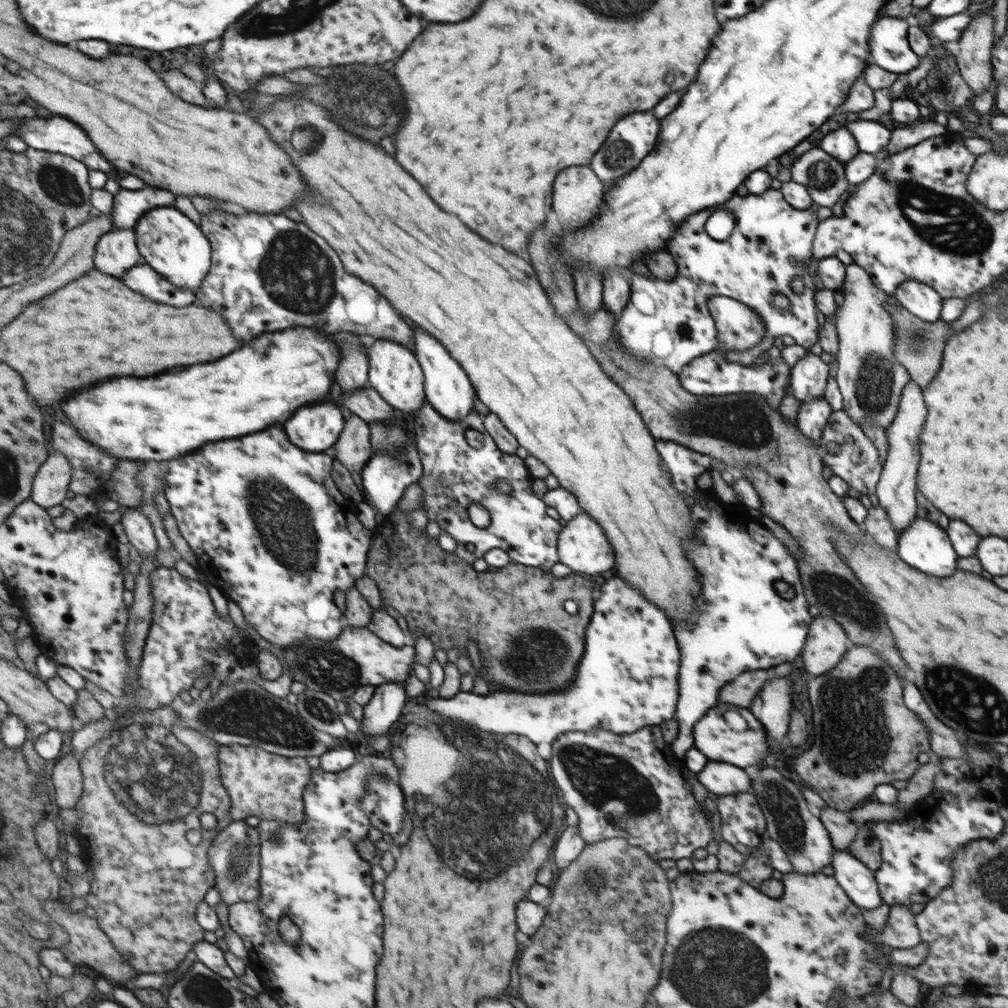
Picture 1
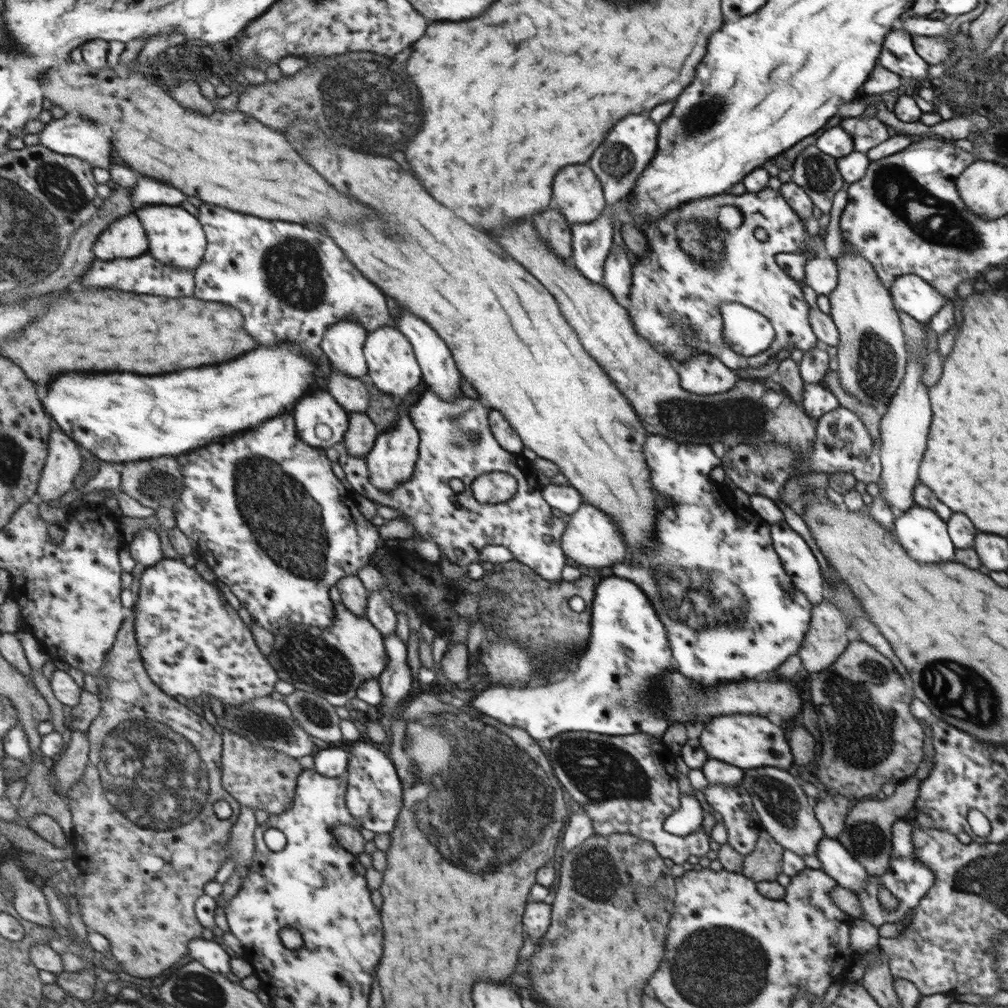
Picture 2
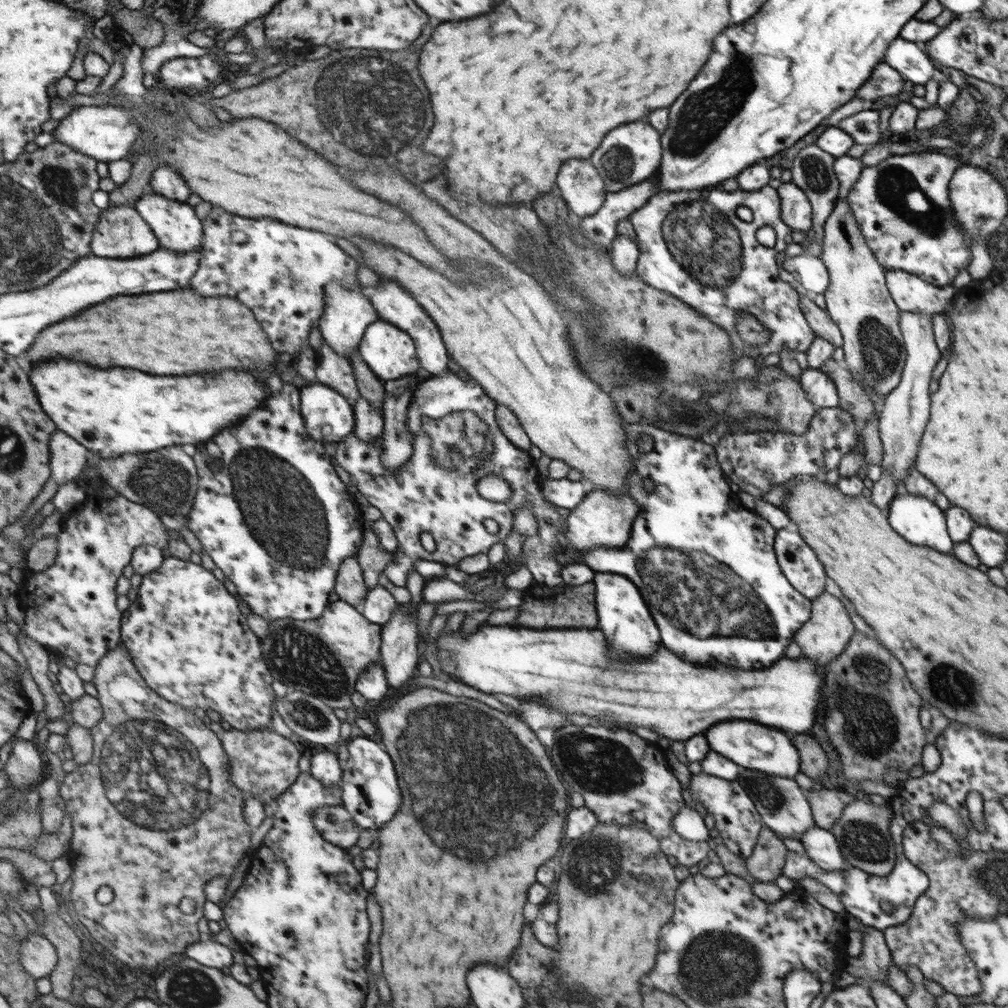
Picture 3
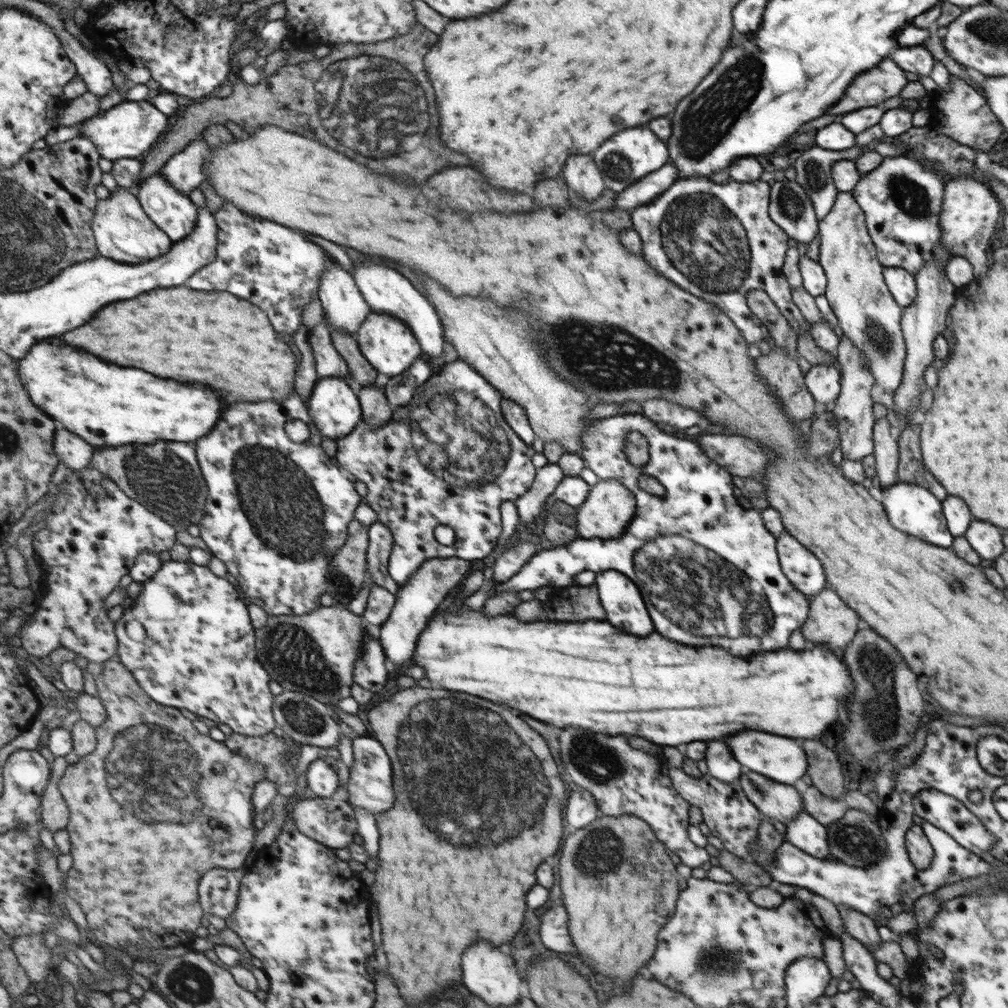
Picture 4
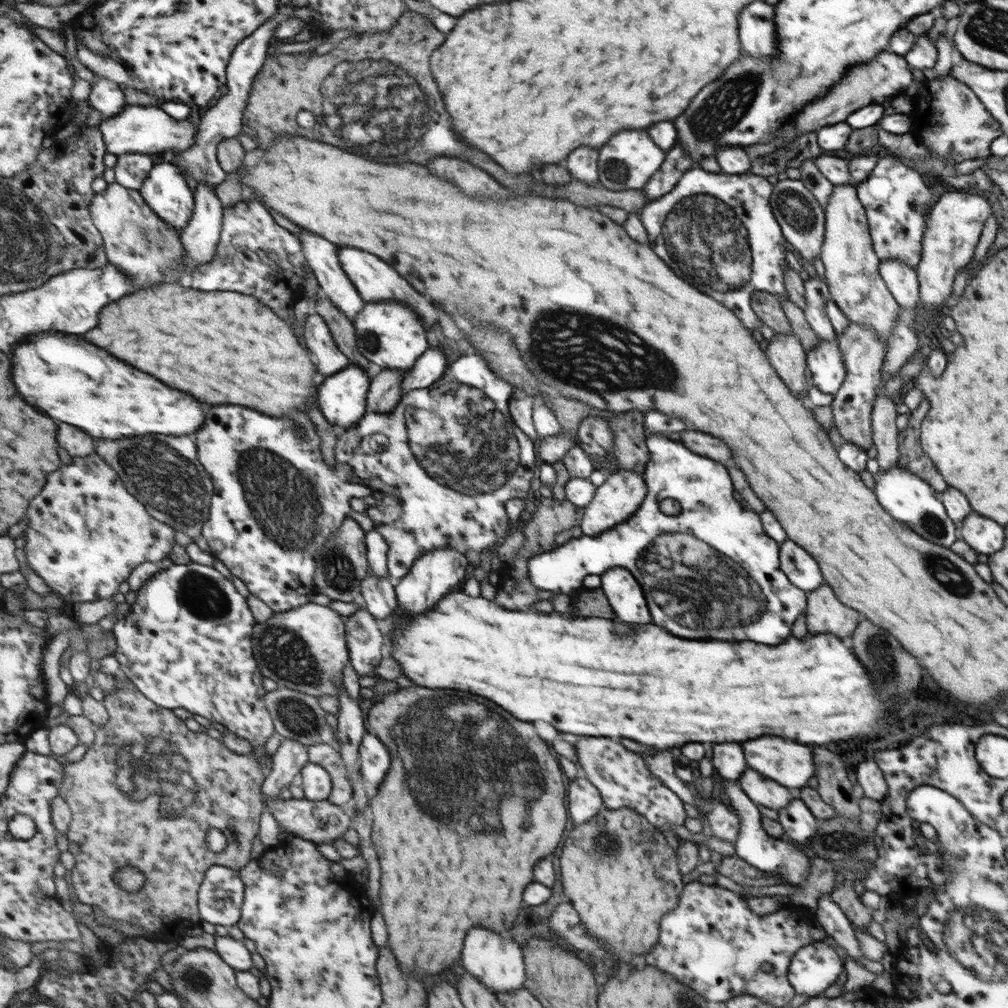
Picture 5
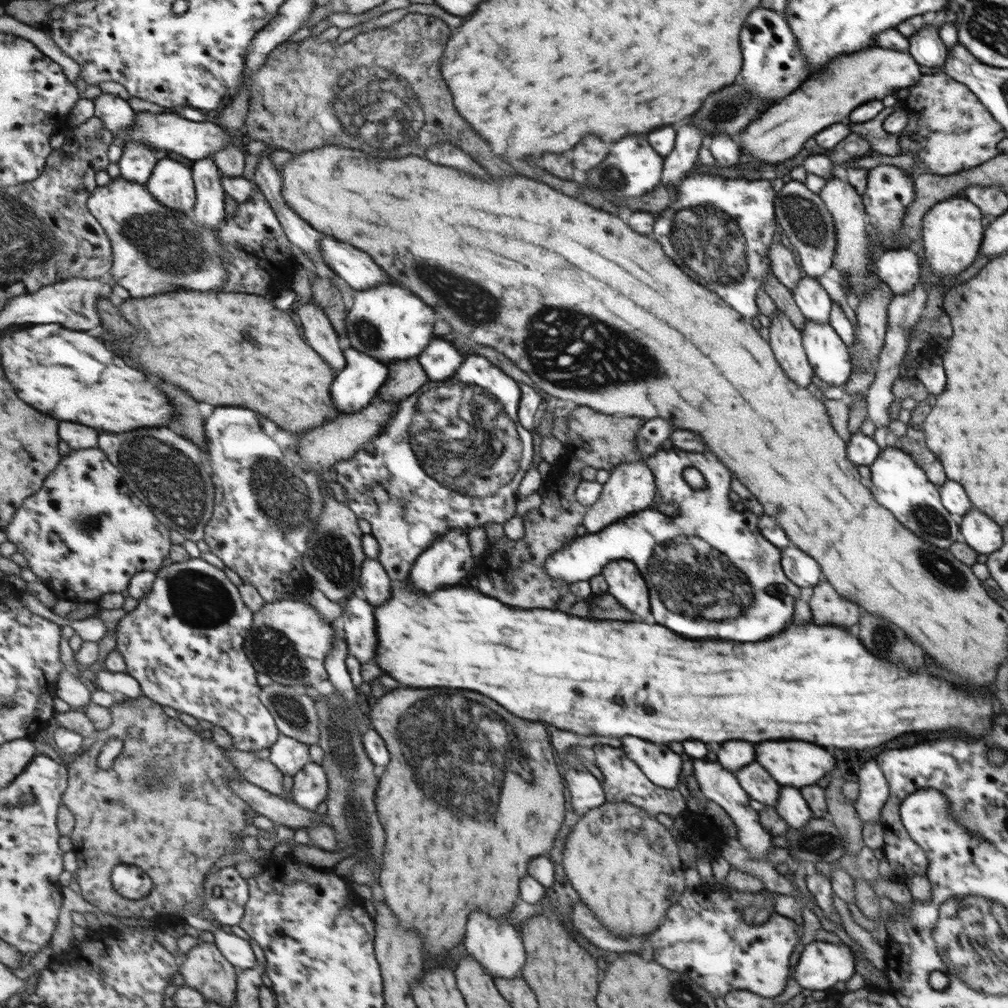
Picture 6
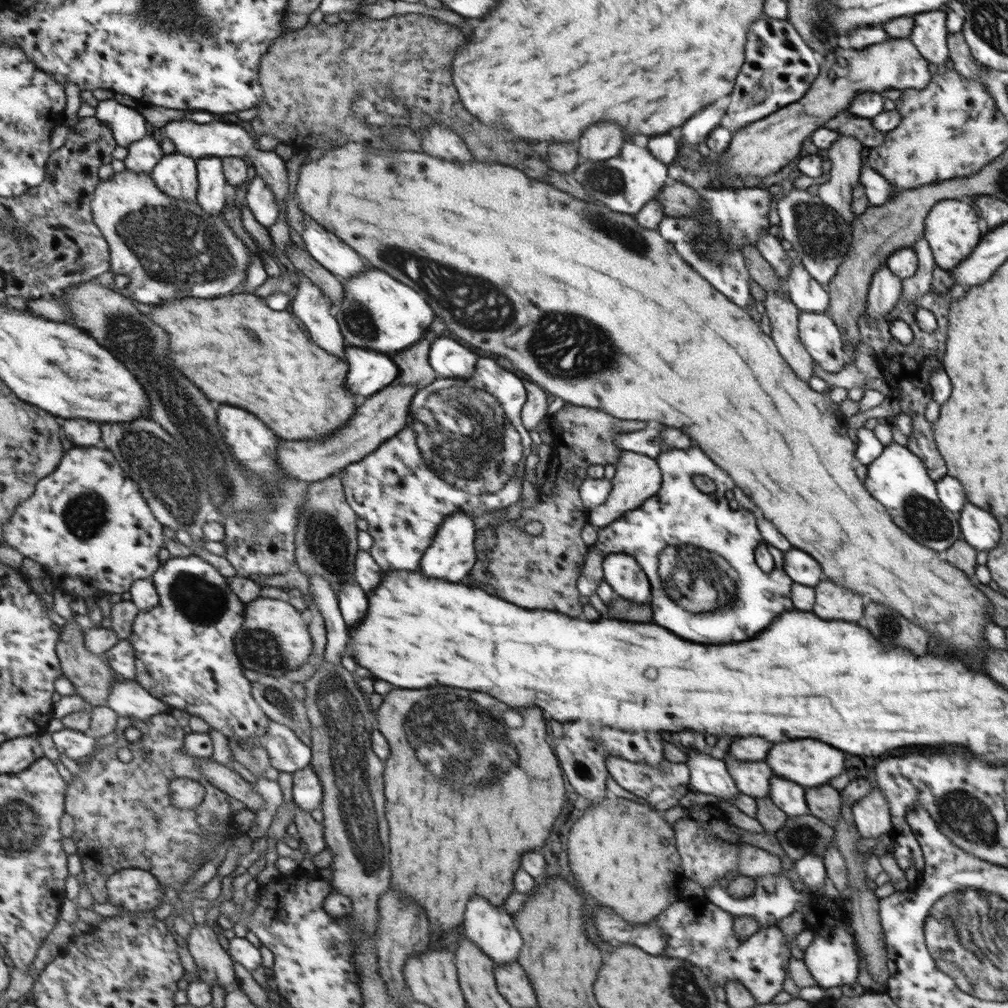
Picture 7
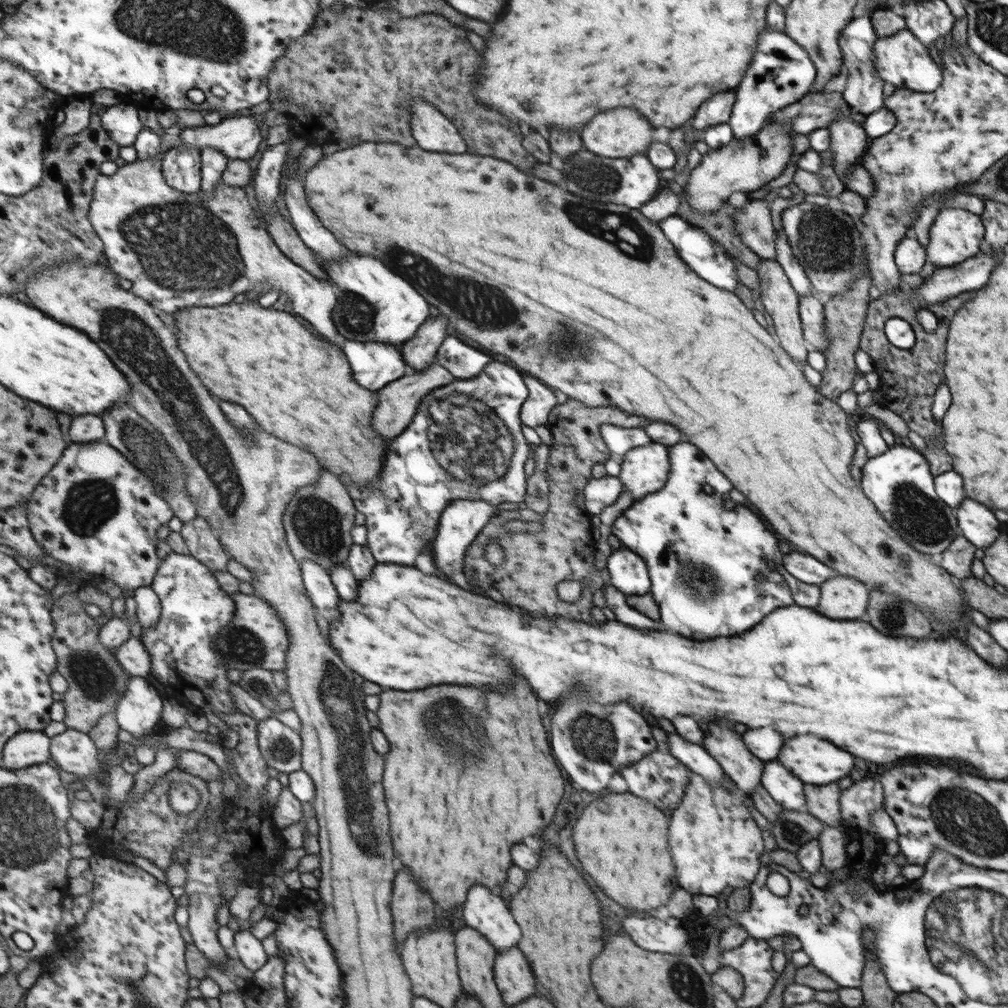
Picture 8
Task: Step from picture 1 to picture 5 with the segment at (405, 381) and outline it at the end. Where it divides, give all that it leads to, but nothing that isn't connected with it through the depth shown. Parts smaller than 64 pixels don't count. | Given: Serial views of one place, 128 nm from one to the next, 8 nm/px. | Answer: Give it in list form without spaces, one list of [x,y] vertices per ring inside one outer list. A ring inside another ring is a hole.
[[[402,301],[365,302],[355,314],[355,332],[359,351],[383,369],[409,371],[428,350],[427,329],[420,315]]]

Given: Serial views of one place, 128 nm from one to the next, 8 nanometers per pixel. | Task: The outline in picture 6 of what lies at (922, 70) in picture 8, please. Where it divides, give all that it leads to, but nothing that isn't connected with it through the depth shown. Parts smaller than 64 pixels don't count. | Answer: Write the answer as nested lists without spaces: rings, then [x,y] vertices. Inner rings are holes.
[[[868,48],[864,52],[853,52],[847,55],[838,55],[832,59],[818,75],[808,78],[800,88],[797,88],[786,99],[781,99],[780,104],[774,103],[768,107],[764,114],[750,124],[750,128],[740,135],[740,149],[744,155],[752,155],[754,162],[758,164],[768,163],[776,165],[783,161],[791,160],[798,155],[807,145],[806,140],[813,139],[824,130],[826,126],[832,126],[840,120],[844,120],[856,106],[878,98],[881,100],[885,96],[895,95],[898,88],[902,86],[915,86],[922,76],[919,61],[908,51],[897,51],[889,48]]]

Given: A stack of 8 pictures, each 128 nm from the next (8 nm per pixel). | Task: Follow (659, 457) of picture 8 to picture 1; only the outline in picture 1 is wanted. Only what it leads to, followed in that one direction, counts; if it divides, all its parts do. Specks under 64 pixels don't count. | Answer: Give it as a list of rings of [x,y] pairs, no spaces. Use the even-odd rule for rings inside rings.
[[[580,512],[566,521],[557,538],[559,562],[569,566],[574,573],[600,574],[614,566],[614,550],[587,512]]]

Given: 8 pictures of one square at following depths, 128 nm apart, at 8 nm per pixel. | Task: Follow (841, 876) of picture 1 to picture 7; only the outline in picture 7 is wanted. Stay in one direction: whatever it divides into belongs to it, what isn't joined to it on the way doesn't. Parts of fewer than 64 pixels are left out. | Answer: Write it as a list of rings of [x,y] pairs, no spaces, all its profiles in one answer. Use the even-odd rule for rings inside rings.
[[[780,776],[772,778],[770,797],[788,817],[811,814],[810,806],[807,804],[806,788],[791,780]]]

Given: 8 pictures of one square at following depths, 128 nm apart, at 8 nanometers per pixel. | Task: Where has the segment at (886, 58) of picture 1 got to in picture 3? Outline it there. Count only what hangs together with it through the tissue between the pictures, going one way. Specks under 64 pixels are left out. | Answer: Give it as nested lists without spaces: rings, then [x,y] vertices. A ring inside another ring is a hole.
[[[902,38],[896,40],[892,48],[888,48],[888,60],[884,62],[892,64],[898,72],[904,72],[904,80],[922,85],[928,82],[934,68],[930,56],[924,52],[921,45]]]

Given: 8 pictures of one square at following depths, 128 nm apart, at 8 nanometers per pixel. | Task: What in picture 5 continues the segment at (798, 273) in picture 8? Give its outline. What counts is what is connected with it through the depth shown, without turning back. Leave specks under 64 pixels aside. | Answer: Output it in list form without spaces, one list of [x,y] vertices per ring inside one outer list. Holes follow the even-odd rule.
[[[817,275],[804,282],[806,285],[806,301],[803,313],[812,330],[820,339],[836,341],[837,332],[826,314],[826,302],[831,298],[827,284]]]

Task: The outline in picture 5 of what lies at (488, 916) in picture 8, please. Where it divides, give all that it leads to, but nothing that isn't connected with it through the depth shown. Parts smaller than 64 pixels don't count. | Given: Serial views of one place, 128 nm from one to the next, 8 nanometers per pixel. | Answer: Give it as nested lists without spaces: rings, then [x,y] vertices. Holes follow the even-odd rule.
[[[476,926],[472,928],[472,932],[468,932],[468,940],[464,940],[464,946],[464,968],[493,993],[499,996],[522,988],[524,980],[527,980],[527,974],[524,974],[525,960],[522,958],[520,946],[512,938],[502,938],[502,934]]]

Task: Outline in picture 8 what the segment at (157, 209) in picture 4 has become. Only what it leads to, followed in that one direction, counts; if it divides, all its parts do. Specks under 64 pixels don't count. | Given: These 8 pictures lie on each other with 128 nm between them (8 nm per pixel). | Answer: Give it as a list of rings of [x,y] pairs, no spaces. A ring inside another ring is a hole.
[[[183,146],[174,148],[164,155],[164,174],[168,182],[188,194],[203,191],[203,152]]]

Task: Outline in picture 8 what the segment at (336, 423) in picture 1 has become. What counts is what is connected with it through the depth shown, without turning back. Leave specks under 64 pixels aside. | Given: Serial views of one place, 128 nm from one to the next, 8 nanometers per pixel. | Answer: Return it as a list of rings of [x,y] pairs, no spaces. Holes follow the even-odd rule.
[[[348,340],[348,360],[356,368],[356,380],[364,388],[380,390],[406,372],[402,348],[392,343],[364,343]]]

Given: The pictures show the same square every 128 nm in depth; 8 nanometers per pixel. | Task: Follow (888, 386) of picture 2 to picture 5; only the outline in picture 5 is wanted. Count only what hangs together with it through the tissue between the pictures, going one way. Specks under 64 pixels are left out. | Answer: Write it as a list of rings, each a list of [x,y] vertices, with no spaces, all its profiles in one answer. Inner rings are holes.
[[[839,184],[833,189],[826,204],[826,238],[821,251],[827,287],[831,299],[850,322],[862,323],[874,329],[886,350],[888,340],[898,326],[898,303],[883,280],[882,261],[875,252],[866,207],[859,200],[857,187]]]

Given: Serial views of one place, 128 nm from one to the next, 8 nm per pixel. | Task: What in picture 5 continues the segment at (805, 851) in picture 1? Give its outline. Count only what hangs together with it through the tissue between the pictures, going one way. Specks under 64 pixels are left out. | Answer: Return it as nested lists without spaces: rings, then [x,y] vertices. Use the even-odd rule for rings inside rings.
[[[746,768],[739,778],[738,784],[756,804],[780,811],[792,802],[792,794],[784,785],[778,784],[771,778],[762,776],[760,772]]]

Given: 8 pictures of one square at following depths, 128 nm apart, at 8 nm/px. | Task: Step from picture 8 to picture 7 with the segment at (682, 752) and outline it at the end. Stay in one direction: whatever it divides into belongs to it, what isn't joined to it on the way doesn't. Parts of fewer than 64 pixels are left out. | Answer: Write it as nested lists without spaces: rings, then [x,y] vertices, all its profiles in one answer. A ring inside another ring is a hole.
[[[689,750],[688,760],[685,762],[691,768],[691,781],[694,790],[713,794],[727,800],[734,798],[741,792],[730,776],[724,760],[716,760],[710,754]]]

